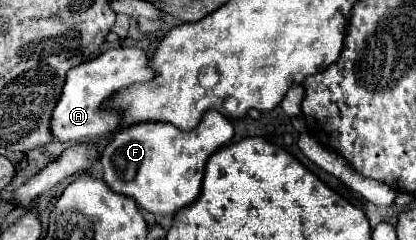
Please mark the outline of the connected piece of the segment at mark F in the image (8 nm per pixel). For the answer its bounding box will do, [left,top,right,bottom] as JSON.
[101,110,231,214]

